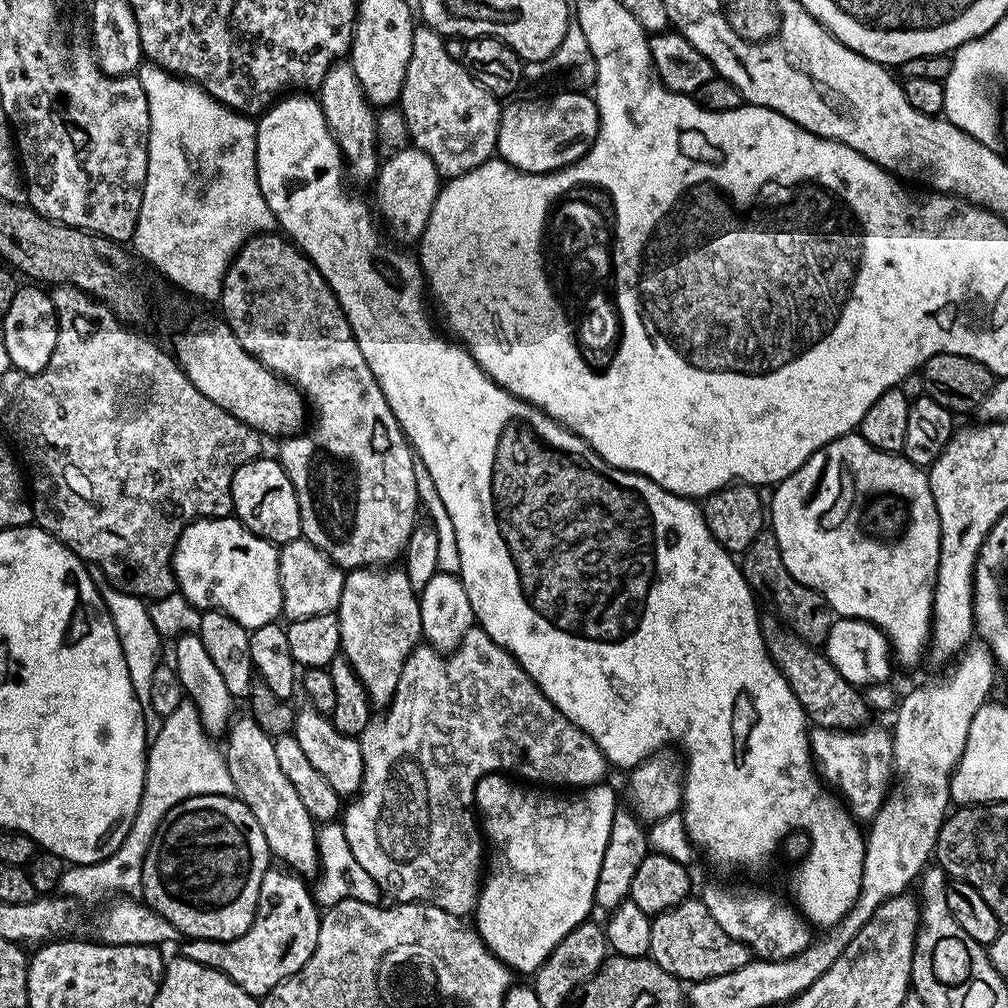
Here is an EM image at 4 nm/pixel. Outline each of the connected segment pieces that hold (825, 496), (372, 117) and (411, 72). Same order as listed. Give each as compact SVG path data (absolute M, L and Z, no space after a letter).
M858 434L840 436L826 447L819 448L802 466L798 466L798 470L794 470L794 474L790 474L775 485L770 505L770 530L776 536L780 557L786 570L790 570L790 574L798 578L798 582L823 594L837 617L869 620L877 628L881 628L899 663L901 660L904 664L916 664L920 656L922 660L932 630L932 599L936 589L938 558L940 557L940 523L938 522L938 510L934 506L934 494L930 494L928 473L921 465L910 463L903 454L880 452L874 446L870 446L866 438Z
M337 62L328 69L320 83L318 99L322 114L326 118L326 126L344 158L347 179L351 183L353 180L356 184L371 185L378 171L376 112L373 105L369 104L351 63Z
M413 27L410 62L406 66L406 82L402 82L398 111L406 118L411 147L422 150L441 177L451 178L493 159L502 104L466 71L461 61L446 54L444 42L445 37L433 28Z

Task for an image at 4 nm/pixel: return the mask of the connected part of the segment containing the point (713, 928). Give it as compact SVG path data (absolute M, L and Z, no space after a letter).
M689 898L652 917L648 956L658 966L662 966L666 974L675 976L681 982L691 982L718 978L718 974L730 974L730 970L746 966L750 949L730 938L730 934L726 934L726 930L714 922L714 914L706 910L703 899Z

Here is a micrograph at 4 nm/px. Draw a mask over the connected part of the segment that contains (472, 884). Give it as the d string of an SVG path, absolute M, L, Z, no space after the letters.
M479 626L469 629L460 645L447 655L436 651L426 642L417 646L406 658L406 662L402 666L402 678L398 678L398 690L392 695L392 701L381 716L384 717L380 721L377 719L375 723L368 723L366 730L358 738L362 750L364 773L359 793L351 797L343 809L342 823L346 842L350 842L350 850L354 853L354 858L358 858L362 870L366 870L366 874L370 874L370 878L374 878L381 893L394 896L399 903L430 904L461 918L467 917L467 913L469 915L475 911L476 899L480 896L482 869L486 864L486 848L482 843L482 828L478 823L477 813L474 811L476 787L482 777L501 772L511 774L521 781L531 782L536 786L567 786L572 790L590 788L593 784L599 784L605 779L606 761L602 750L598 750L596 743L581 728L575 728L566 718L566 714L559 712L554 706L554 702L550 702L550 698L546 698L546 694L542 694L542 690L532 681L530 674L526 674L526 670L522 670L522 666L512 657L511 652L507 652L505 648L495 644L490 638L490 634L486 634L486 630L482 630Z

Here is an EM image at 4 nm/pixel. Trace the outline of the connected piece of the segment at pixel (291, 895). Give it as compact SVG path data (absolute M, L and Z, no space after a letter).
M276 866L269 867L268 872L262 878L256 913L252 919L250 930L246 930L246 934L233 940L194 940L188 938L179 945L179 947L181 946L179 955L185 960L198 962L202 966L226 974L238 987L246 990L246 994L263 998L270 990L274 990L274 986L278 986L278 982L298 974L298 970L302 970L302 966L306 966L310 954L314 954L316 949L322 912L310 888L304 884L307 883L291 870L281 870Z

